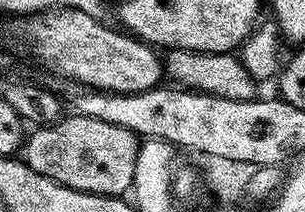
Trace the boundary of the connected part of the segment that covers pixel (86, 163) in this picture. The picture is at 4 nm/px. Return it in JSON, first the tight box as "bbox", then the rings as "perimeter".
{"bbox":[23,117,138,195],"perimeter":[[[62,117],[52,126],[36,127],[23,143],[23,161],[39,172],[39,176],[47,176],[72,190],[88,194],[124,195],[132,187],[135,176],[138,135],[127,128],[107,124],[107,120],[72,117]]]}

